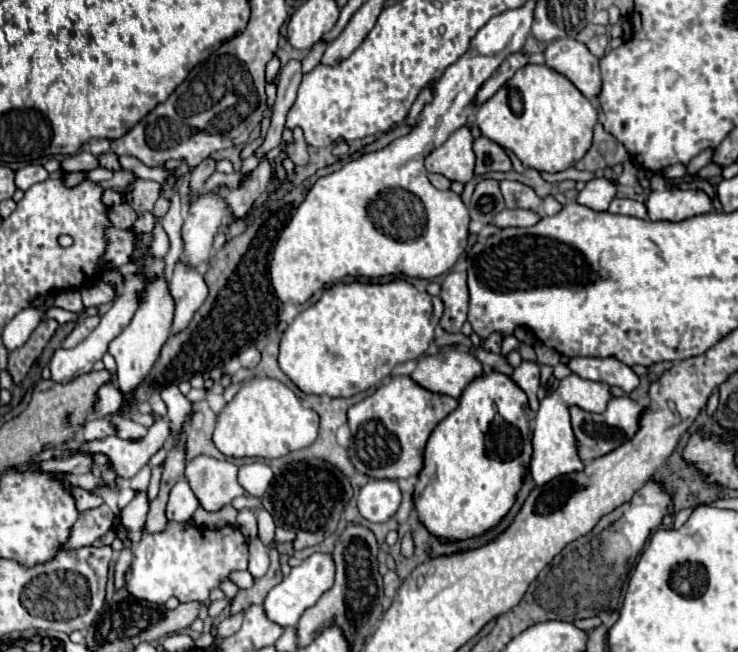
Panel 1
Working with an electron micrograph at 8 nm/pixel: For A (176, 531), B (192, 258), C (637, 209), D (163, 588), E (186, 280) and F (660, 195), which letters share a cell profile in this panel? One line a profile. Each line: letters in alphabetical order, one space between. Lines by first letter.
A D
B
C
E
F

